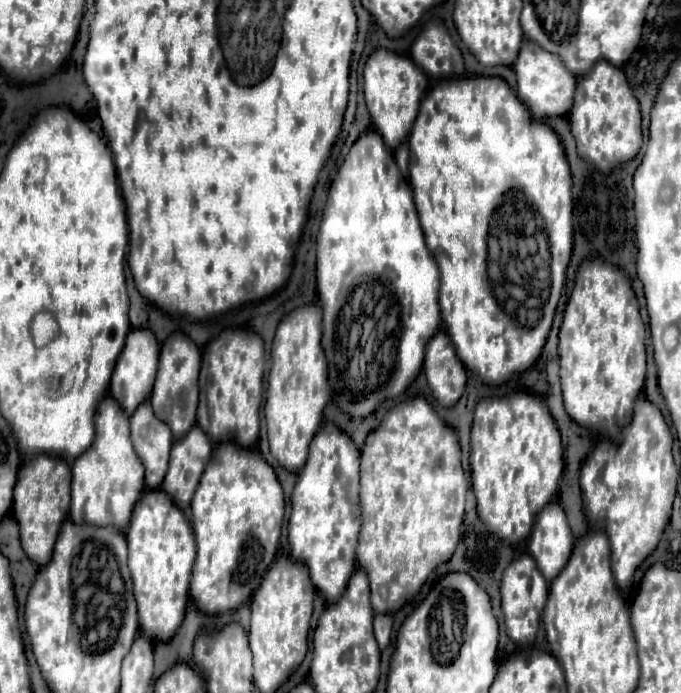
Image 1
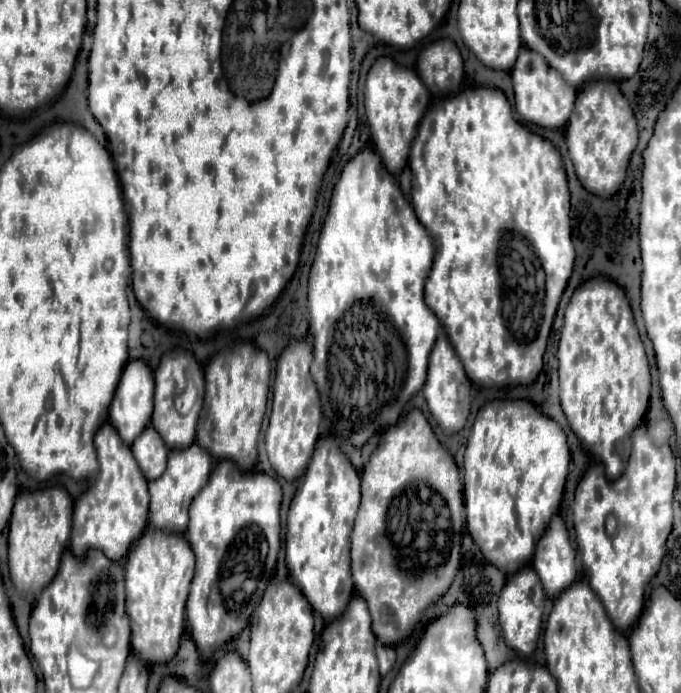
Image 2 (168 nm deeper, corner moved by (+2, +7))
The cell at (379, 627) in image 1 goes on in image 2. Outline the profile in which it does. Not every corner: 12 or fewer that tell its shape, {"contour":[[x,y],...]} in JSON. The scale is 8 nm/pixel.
{"contour":[[377,643],[377,661],[381,675],[395,665],[395,649]]}

